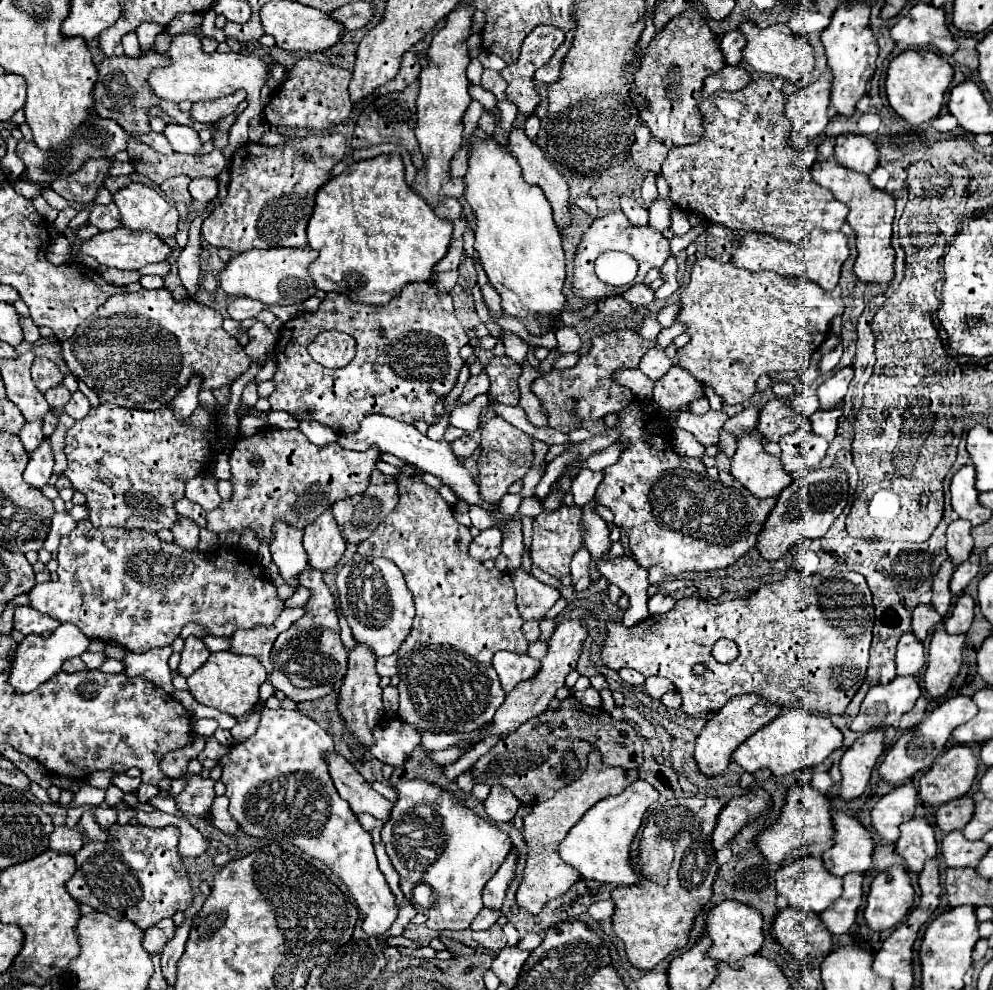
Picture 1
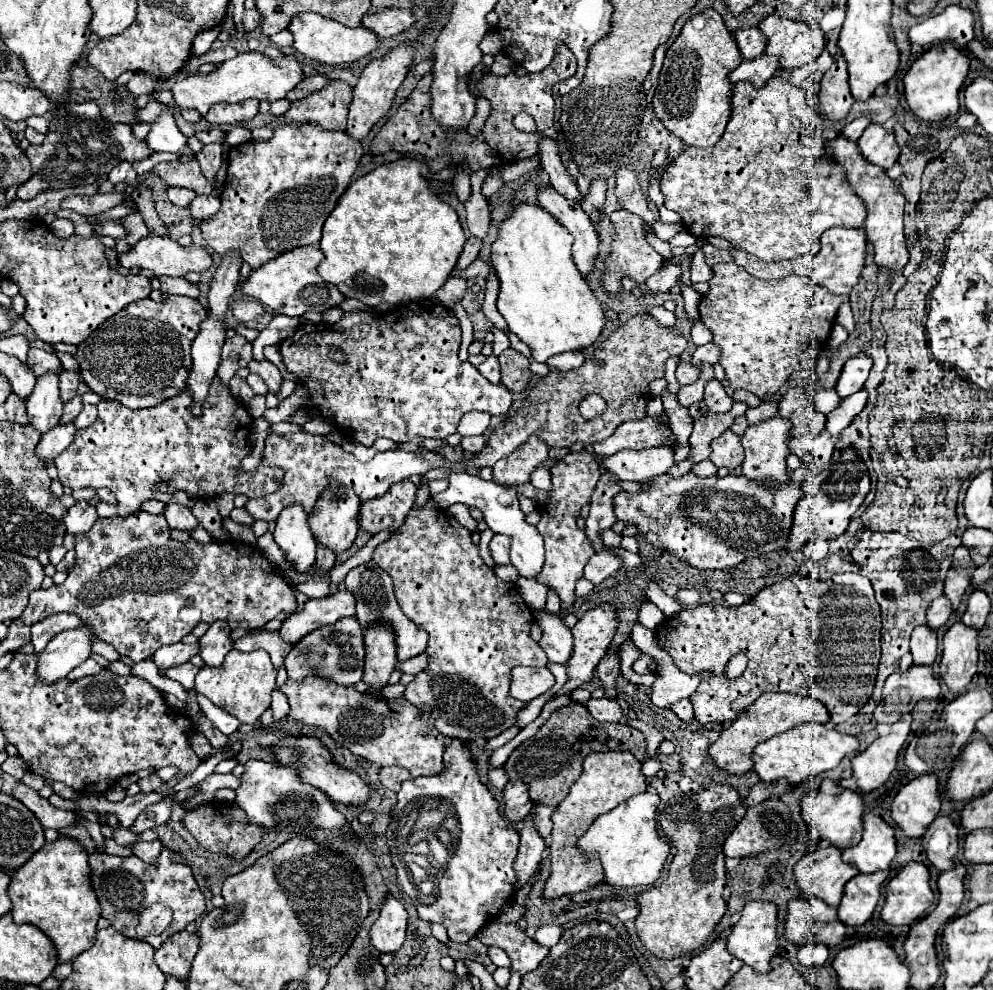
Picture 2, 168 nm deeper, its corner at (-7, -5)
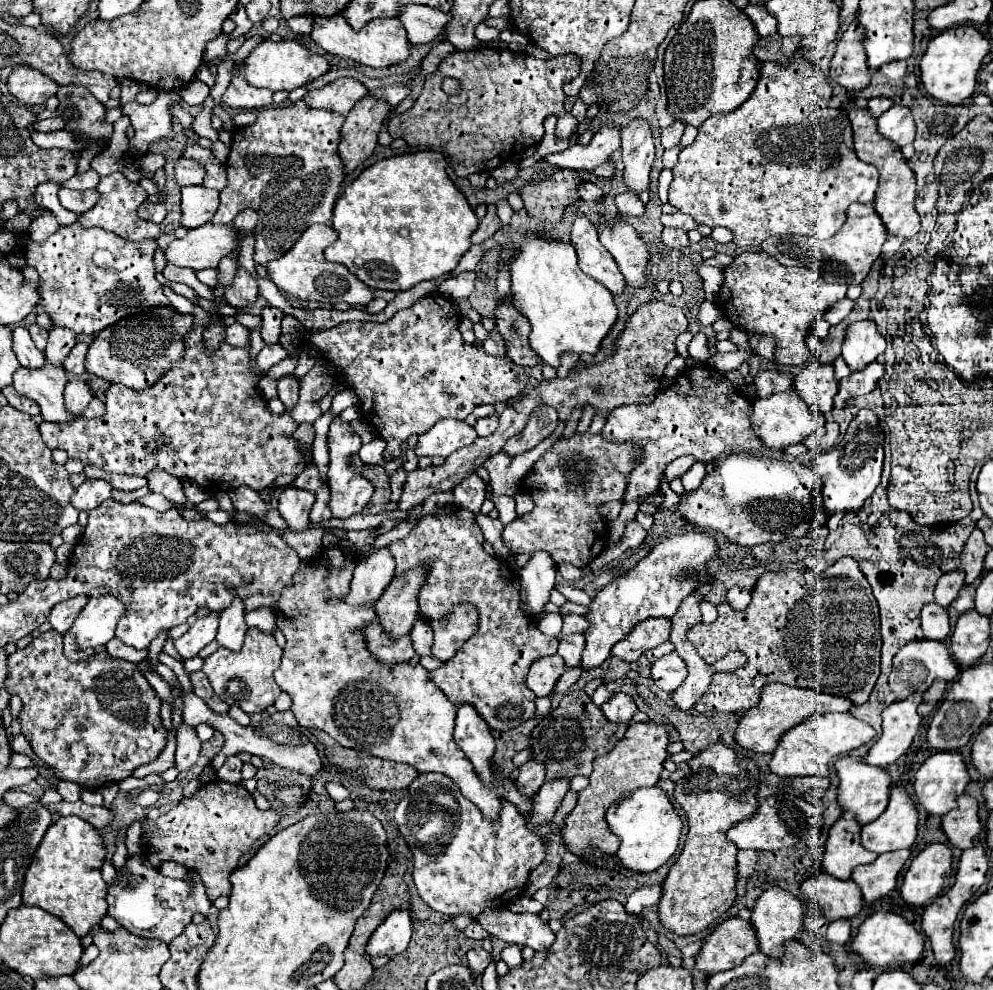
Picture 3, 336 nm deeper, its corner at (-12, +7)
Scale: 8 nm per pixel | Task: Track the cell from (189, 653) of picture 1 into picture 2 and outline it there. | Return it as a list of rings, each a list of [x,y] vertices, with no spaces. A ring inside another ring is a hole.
[[[216,621],[210,625],[210,629],[202,635],[200,643],[200,657],[204,665],[208,667],[218,667],[222,665],[226,653],[232,649],[230,641],[230,627],[224,621]]]

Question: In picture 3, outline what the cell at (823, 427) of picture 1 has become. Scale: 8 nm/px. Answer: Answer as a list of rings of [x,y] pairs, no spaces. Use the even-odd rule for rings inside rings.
[[[875,359],[865,369],[851,373],[847,379],[839,381],[839,399],[847,401],[859,395],[865,395],[877,387],[877,381],[885,375],[885,365]]]

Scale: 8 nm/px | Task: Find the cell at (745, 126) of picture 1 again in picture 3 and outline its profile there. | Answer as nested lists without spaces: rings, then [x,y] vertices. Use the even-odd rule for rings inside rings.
[[[797,57],[797,61],[791,61],[787,67],[781,65],[781,63],[765,61],[761,65],[761,77],[759,77],[757,87],[751,93],[751,97],[743,105],[739,105],[737,109],[733,109],[729,113],[711,115],[699,127],[699,135],[693,141],[693,145],[685,147],[679,153],[679,161],[673,167],[673,181],[671,181],[671,187],[669,187],[669,203],[673,207],[677,207],[681,213],[691,215],[699,225],[727,227],[733,233],[733,243],[741,245],[741,247],[761,245],[761,241],[767,239],[769,235],[783,235],[783,233],[789,233],[789,235],[811,235],[811,237],[819,237],[819,239],[833,237],[843,227],[845,213],[847,213],[847,207],[851,203],[873,203],[875,191],[877,191],[877,181],[879,181],[879,171],[873,165],[867,165],[867,163],[859,161],[859,157],[855,155],[849,117],[829,105],[831,97],[833,97],[833,87],[829,83],[829,79],[809,59]]]

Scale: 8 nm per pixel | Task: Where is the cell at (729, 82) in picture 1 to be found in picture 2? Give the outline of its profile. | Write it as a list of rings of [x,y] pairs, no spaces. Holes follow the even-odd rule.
[[[760,55],[756,59],[750,61],[742,61],[738,69],[734,69],[728,79],[730,83],[738,83],[738,81],[748,81],[754,87],[762,87],[776,71],[776,59],[768,57],[768,55]]]

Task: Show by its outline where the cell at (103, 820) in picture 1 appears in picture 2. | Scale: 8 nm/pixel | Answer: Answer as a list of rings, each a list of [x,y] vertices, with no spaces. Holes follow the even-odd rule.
[[[136,841],[136,843],[130,843],[130,845],[126,845],[128,849],[132,849],[132,853],[136,855],[136,857],[140,857],[140,859],[144,859],[144,861],[150,861],[150,863],[154,863],[156,859],[158,859],[158,855],[160,855],[160,851],[164,849],[164,845],[162,845],[162,841]]]

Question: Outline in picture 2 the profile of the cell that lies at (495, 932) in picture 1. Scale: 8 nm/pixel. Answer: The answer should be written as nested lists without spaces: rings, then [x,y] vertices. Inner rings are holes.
[[[488,947],[488,957],[492,959],[492,963],[494,963],[496,967],[508,967],[508,963],[510,963],[506,951],[500,949],[500,947]]]

